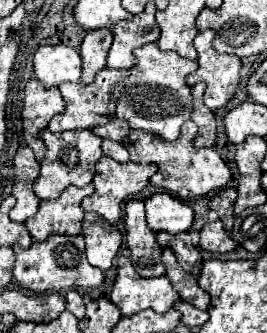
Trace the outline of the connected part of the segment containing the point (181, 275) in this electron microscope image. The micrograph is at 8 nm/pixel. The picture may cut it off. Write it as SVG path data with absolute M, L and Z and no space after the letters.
M164 248L162 256L164 256L164 264L166 264L166 274L172 280L174 288L178 290L180 298L184 302L190 302L190 304L194 304L194 307L202 308L205 311L210 306L211 297L198 286L196 276L192 272L186 272L178 264L178 260L170 248Z

